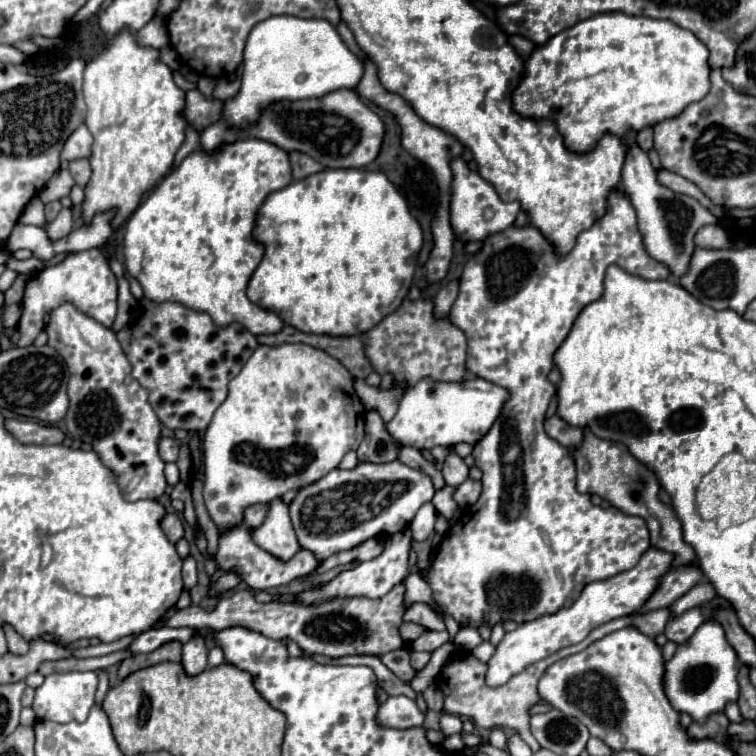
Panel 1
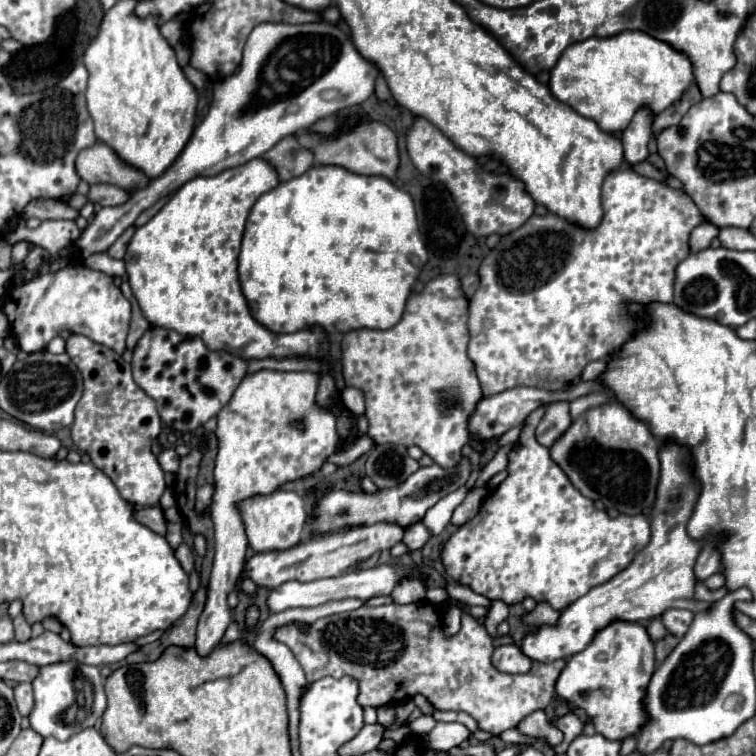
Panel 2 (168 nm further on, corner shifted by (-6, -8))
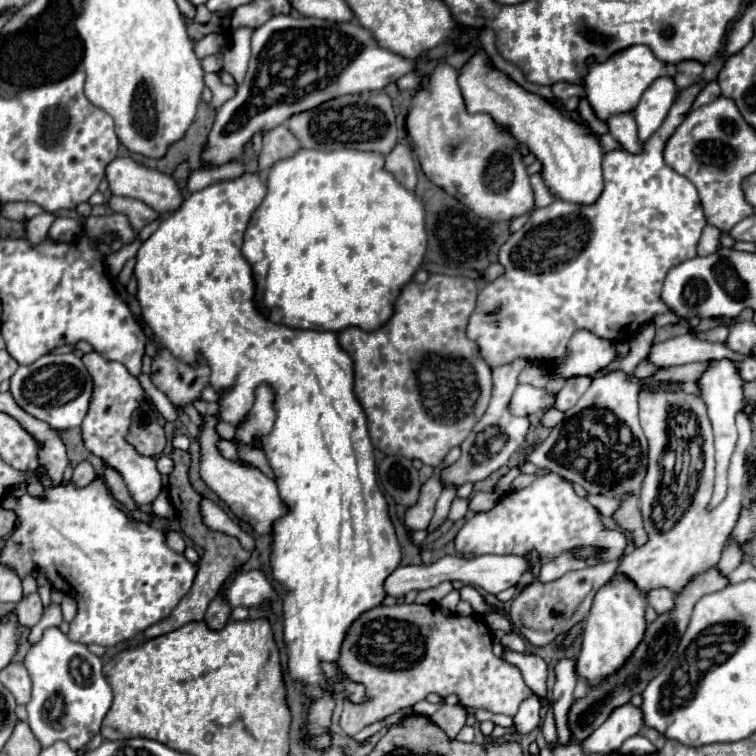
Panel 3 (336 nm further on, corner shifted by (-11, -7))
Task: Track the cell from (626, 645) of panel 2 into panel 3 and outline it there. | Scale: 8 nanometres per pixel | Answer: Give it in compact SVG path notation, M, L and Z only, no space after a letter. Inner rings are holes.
M616 572L596 592L590 614L584 622L582 652L576 664L576 670L582 678L586 678L588 682L596 682L596 678L604 678L604 674L612 674L612 670L618 670L624 664L624 658L632 654L632 650L636 648L636 642L644 638L646 606L648 602L644 602L642 590L626 574L620 574L620 572Z

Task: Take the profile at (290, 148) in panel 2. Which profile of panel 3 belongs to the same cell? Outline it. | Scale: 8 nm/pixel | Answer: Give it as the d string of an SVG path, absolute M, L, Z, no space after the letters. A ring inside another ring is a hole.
M286 124L266 130L264 142L262 142L262 152L260 152L262 174L266 174L268 166L272 166L272 162L276 162L276 158L288 158L298 148L300 148L300 142L296 142L296 138L292 138L292 132L288 130Z

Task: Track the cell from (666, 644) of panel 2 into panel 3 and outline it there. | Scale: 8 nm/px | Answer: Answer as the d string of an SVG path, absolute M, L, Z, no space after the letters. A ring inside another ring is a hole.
M718 566L694 576L680 592L674 592L674 606L672 610L664 612L664 614L658 614L658 618L648 624L646 628L646 634L644 634L644 640L636 646L636 650L632 652L632 656L610 676L602 678L600 684L596 686L588 686L588 694L584 698L578 698L572 702L570 706L570 712L568 712L568 728L570 728L570 740L576 742L576 744L582 744L596 728L600 728L606 718L620 706L628 704L632 696L636 694L642 694L644 688L648 686L648 682L660 674L660 670L668 664L668 660L672 658L672 654L676 652L678 648L678 642L682 638L682 634L686 632L686 626L688 626L688 620L690 620L690 614L692 614L692 608L694 604L704 596L704 594L712 594L712 592L718 592L722 588L728 586L728 578L724 574L720 574Z

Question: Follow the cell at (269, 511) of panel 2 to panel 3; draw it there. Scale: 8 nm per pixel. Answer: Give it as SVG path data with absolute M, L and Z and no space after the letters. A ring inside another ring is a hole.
M202 414L200 436L198 436L200 476L208 484L208 488L212 488L220 496L220 500L224 500L228 504L228 508L242 522L248 522L258 534L270 534L272 532L272 522L276 518L280 518L280 514L284 514L284 506L280 506L280 496L276 494L276 482L252 464L240 464L238 460L224 458L218 450L218 442L222 438L216 432L216 426L218 426L218 416L204 416Z

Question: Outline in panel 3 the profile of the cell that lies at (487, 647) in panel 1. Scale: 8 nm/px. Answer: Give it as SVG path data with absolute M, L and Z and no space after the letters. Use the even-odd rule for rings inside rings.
M504 650L502 658L510 664L514 664L526 682L526 686L538 696L546 698L546 678L548 678L548 666L540 656L534 654L518 654L514 650Z

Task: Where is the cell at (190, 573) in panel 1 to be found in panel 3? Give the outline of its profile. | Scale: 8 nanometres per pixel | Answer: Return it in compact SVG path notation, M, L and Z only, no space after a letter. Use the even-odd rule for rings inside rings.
M168 530L166 532L166 544L172 548L172 550L176 550L176 552L184 552L184 548L186 548L186 544L184 544L184 538L178 534L178 532L174 532L174 530Z

